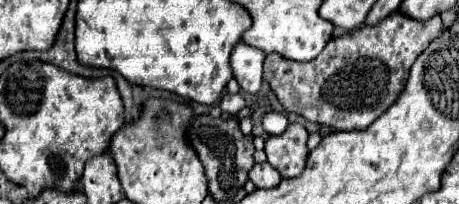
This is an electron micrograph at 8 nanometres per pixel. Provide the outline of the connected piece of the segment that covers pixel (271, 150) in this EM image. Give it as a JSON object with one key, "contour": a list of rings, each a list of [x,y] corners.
{"contour":[[[290,124],[282,134],[270,136],[266,140],[264,152],[268,156],[268,162],[284,178],[300,176],[308,156],[306,140],[308,140],[308,130],[302,124]]]}

